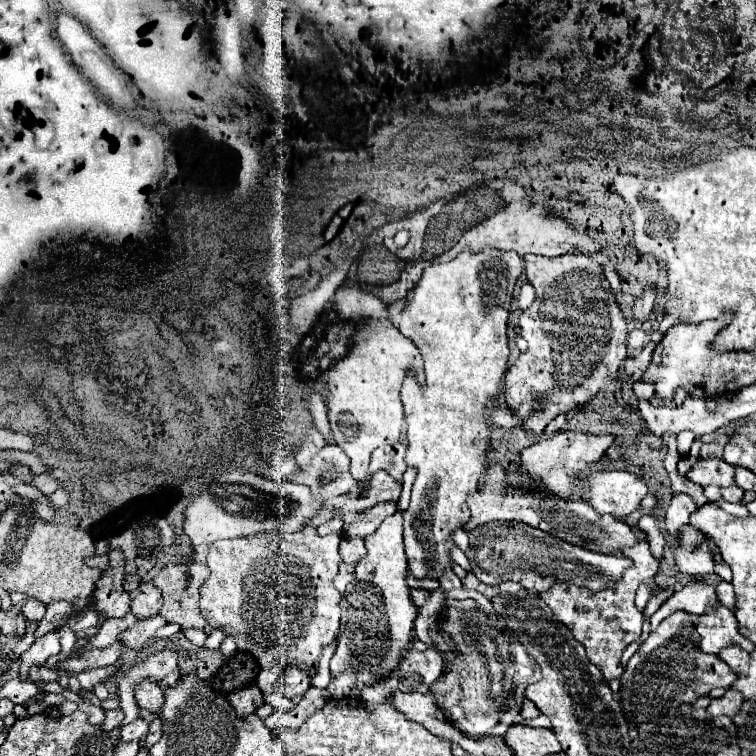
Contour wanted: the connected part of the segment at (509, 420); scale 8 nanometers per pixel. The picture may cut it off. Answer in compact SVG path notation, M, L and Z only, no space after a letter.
M494 408L490 414L490 422L502 428L514 428L514 426L522 426L522 420L512 414L508 408Z

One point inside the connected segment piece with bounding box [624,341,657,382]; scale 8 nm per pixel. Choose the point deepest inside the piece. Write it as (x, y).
(635, 367)

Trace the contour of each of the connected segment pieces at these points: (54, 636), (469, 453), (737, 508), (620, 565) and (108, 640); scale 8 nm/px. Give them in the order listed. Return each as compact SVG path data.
M52 630L52 632L46 632L44 636L36 638L36 642L22 654L22 660L20 660L20 680L26 680L28 676L28 670L30 666L40 666L40 664L46 664L46 660L54 654L60 652L60 636L58 636L58 630Z
M470 248L462 250L456 258L440 264L432 264L422 272L422 278L410 292L406 306L400 314L398 330L410 338L422 356L424 386L418 386L416 372L406 372L402 384L402 405L408 434L408 466L418 468L418 476L412 488L410 508L404 512L404 544L406 556L410 560L410 570L420 572L418 578L430 576L432 572L442 572L452 566L448 550L454 548L450 532L462 528L468 520L466 496L476 492L480 476L486 468L486 446L490 442L490 428L486 426L486 414L496 404L496 394L500 392L502 378L508 370L508 336L506 320L512 304L512 292L516 278L522 272L522 258L516 252L502 250L482 250L474 252Z
M724 500L714 501L714 503L731 515L738 516L741 518L746 518L750 515L745 505L732 504Z
M488 522L482 524L480 528L470 530L468 538L470 538L470 548L466 550L466 558L470 560L472 574L484 584L498 584L502 580L512 580L524 586L526 590L544 592L556 582L568 582L600 590L604 588L604 584L612 584L614 578L620 578L624 568L632 564L632 560L628 558L592 552L568 544L552 534L524 526L520 522Z
M128 612L124 618L108 618L104 624L102 624L102 628L100 628L100 632L96 634L96 638L92 638L86 646L90 646L90 644L94 644L94 646L108 646L108 644L112 644L116 638L118 638L118 634L120 632L124 632L126 628L130 628L132 624L136 622L136 616L132 614L132 612Z

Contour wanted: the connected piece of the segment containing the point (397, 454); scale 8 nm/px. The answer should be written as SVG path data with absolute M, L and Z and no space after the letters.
M404 445L388 446L386 451L375 450L372 453L368 474L378 469L386 470L396 481L402 483L403 474L407 469L405 462L406 447Z

